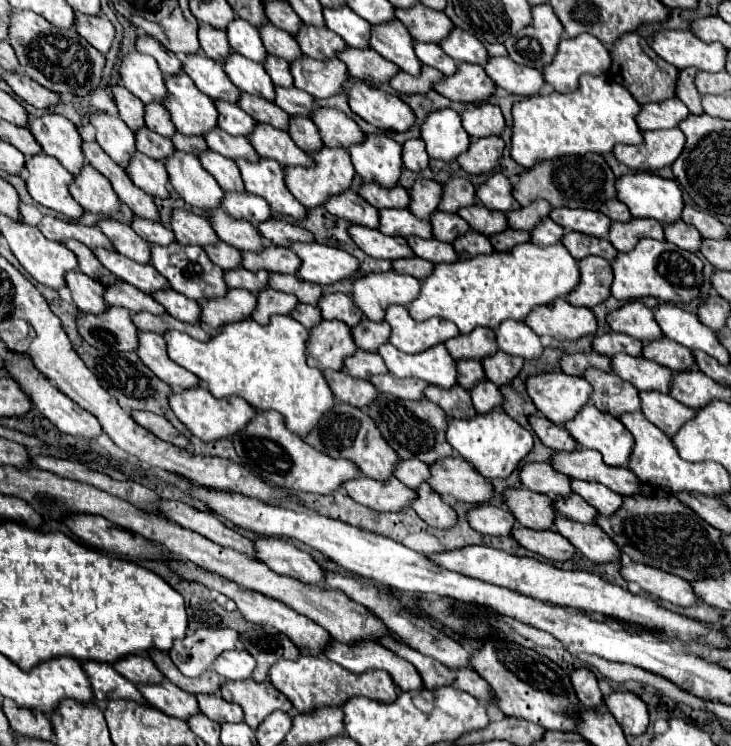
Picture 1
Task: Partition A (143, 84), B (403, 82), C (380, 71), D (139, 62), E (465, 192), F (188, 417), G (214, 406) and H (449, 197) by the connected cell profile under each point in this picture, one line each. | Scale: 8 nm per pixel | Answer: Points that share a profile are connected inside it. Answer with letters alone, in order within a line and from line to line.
A D
B
C
E H
F G

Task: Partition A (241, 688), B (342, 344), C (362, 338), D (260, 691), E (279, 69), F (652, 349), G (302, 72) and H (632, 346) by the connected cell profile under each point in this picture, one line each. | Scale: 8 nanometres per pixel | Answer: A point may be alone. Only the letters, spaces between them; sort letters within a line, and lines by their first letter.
A D
B
C
E
F
G
H

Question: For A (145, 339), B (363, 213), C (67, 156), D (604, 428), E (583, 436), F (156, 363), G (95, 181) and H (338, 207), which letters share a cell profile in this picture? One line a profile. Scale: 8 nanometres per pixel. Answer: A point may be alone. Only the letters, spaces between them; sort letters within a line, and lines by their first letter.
A F
B H
C
D E
G

